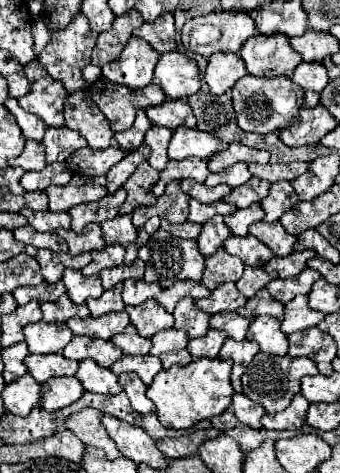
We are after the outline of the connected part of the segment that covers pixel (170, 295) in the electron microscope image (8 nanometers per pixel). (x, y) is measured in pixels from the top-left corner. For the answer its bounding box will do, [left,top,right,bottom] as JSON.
[155,280,211,312]

